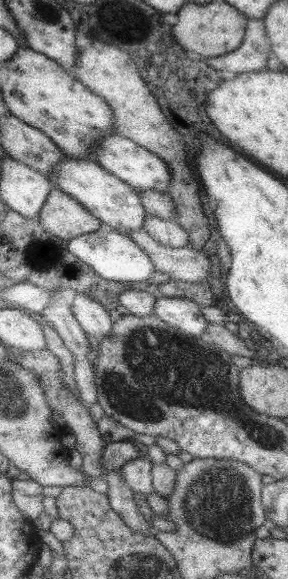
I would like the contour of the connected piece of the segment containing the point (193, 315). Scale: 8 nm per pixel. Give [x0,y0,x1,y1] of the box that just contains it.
[152,297,206,337]

